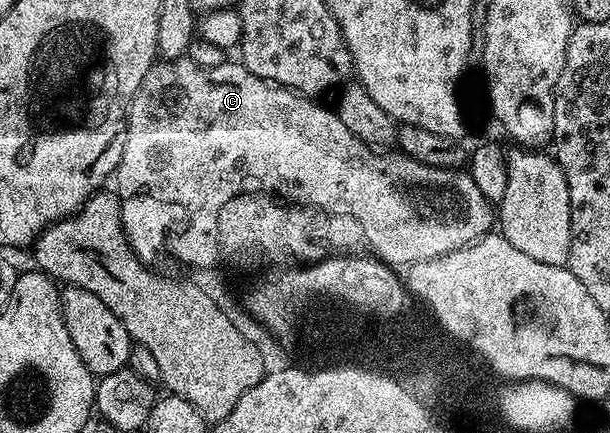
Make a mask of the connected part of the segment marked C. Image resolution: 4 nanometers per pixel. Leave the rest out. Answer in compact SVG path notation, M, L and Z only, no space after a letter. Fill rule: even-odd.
M182 58L172 62L157 62L143 78L135 98L129 104L129 121L127 122L127 142L123 146L123 158L115 173L115 191L120 199L125 196L149 196L149 220L161 224L169 232L168 255L174 261L185 256L182 265L190 269L220 269L221 264L238 264L241 268L270 269L274 266L313 265L330 256L371 256L392 266L408 266L451 254L468 244L474 244L482 236L490 235L495 224L495 208L485 197L483 190L475 184L468 171L455 168L427 166L415 158L397 150L378 150L364 144L343 122L339 122L332 107L324 108L316 99L302 96L292 88L283 88L280 84L270 84L261 80L240 62L226 62L223 66L204 68L195 61Z

